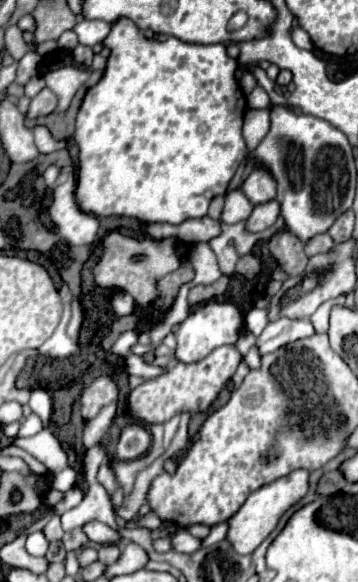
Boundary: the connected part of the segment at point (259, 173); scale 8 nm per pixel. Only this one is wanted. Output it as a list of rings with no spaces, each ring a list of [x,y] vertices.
[[[256,166],[244,180],[242,190],[252,204],[262,204],[276,198],[276,180],[272,180],[272,174],[266,168]]]

